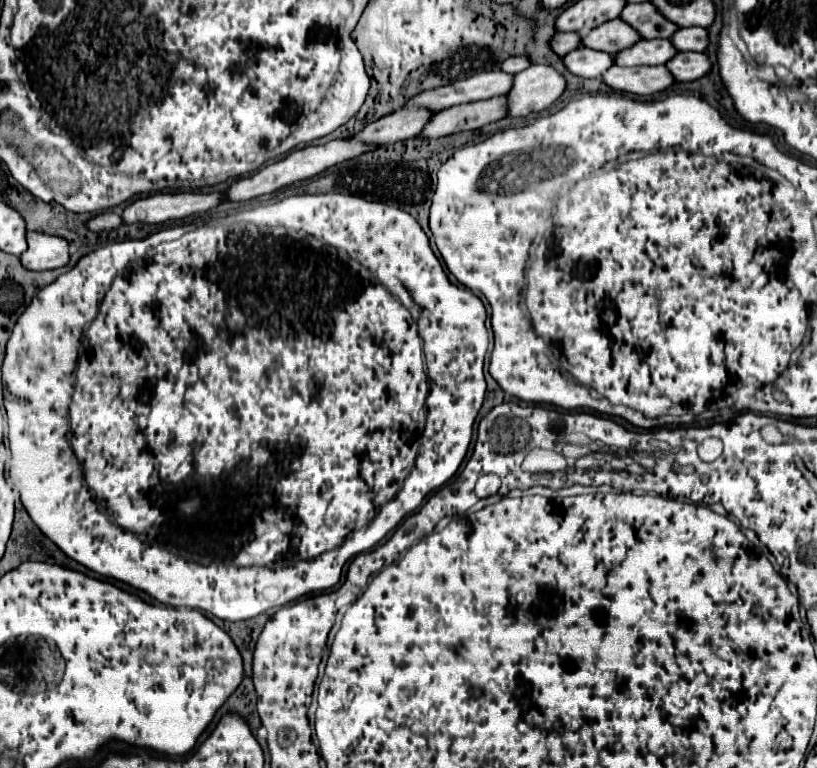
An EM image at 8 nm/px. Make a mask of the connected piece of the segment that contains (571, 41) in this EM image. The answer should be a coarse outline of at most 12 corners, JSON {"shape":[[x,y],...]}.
{"shape":[[559,32],[549,40],[557,56],[565,56],[581,42],[577,32]]}

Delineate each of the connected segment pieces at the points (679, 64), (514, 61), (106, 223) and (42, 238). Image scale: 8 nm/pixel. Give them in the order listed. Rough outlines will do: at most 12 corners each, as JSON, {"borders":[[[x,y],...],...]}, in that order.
{"borders":[[[679,52],[669,68],[675,80],[707,74],[711,62],[701,52]],[[523,56],[507,58],[499,64],[501,72],[517,74],[529,68]],[[101,212],[87,220],[91,232],[109,232],[121,226],[115,212]],[[27,232],[23,268],[53,270],[69,262],[59,236]]]}

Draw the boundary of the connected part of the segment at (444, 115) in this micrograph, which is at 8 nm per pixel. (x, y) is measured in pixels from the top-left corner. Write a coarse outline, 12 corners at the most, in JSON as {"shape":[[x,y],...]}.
{"shape":[[505,96],[441,110],[419,138],[479,130],[505,116]]}

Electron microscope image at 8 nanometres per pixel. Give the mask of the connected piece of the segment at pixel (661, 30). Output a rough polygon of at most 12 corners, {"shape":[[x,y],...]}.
{"shape":[[651,2],[625,4],[619,18],[645,40],[671,38],[679,26]]}

